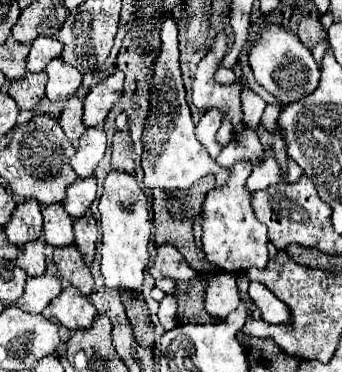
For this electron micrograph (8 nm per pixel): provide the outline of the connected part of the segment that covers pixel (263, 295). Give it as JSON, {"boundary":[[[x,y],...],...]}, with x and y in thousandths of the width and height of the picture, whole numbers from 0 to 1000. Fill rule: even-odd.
{"boundary":[[[734,755],[728,761],[728,798],[746,809],[751,831],[763,836],[763,858],[781,868],[833,868],[839,852],[851,847],[845,831],[816,809],[769,761]]]}

